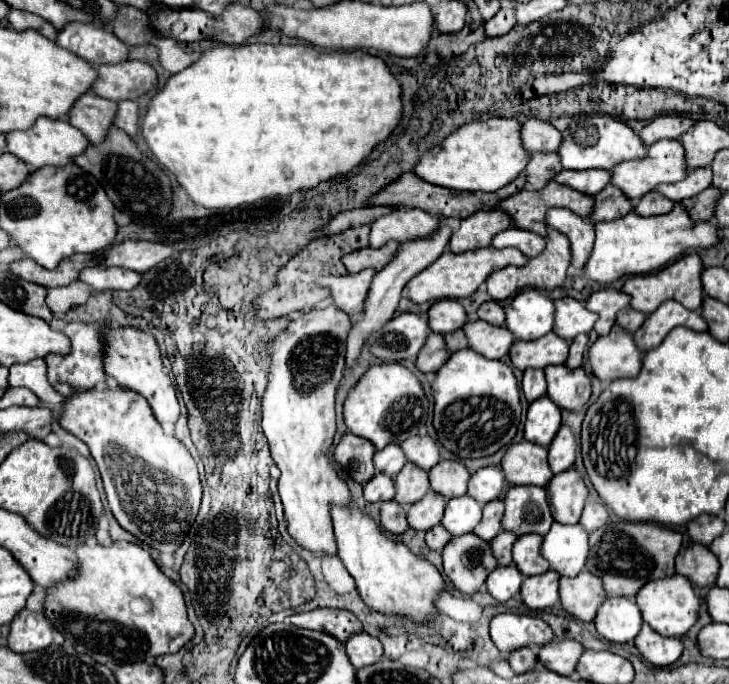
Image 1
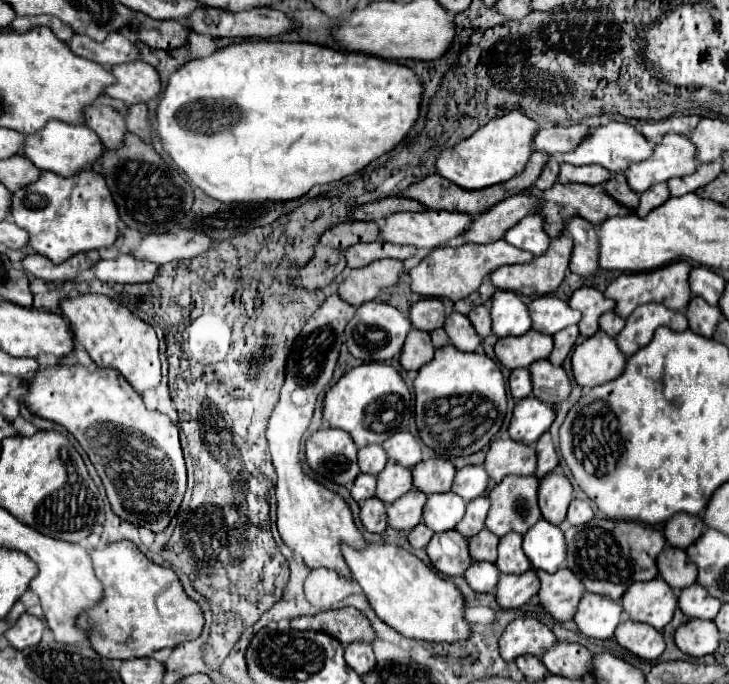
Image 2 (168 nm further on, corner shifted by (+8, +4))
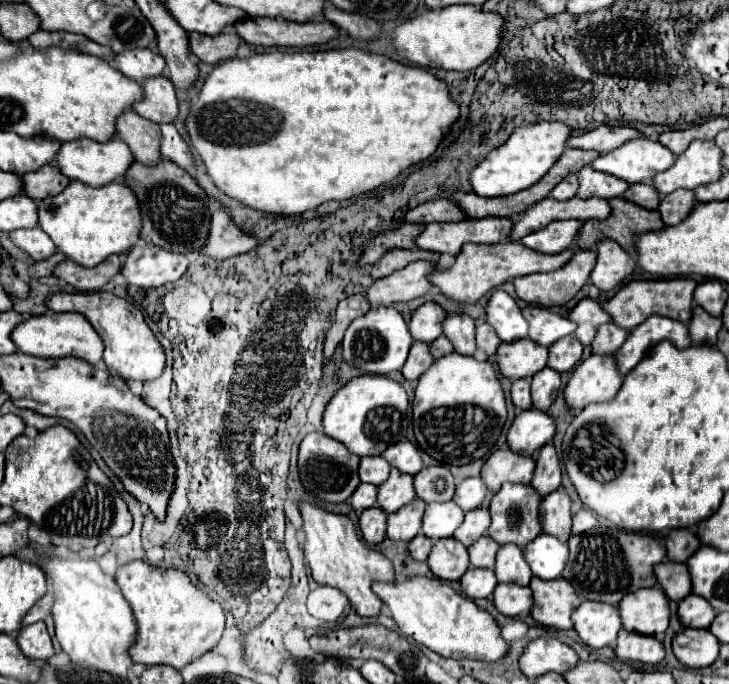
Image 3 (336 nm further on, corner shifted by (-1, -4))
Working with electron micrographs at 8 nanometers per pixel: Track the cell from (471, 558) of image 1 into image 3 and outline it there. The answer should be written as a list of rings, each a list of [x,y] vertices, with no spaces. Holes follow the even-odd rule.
[[[456,538],[436,540],[428,556],[428,566],[434,576],[442,580],[458,580],[470,568],[466,546],[462,546]]]

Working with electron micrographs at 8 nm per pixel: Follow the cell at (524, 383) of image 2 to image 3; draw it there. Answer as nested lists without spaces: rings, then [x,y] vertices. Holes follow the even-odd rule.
[[[514,380],[512,382],[512,388],[510,388],[510,394],[512,394],[512,402],[516,406],[516,410],[528,410],[532,408],[532,396],[530,396],[530,380]]]

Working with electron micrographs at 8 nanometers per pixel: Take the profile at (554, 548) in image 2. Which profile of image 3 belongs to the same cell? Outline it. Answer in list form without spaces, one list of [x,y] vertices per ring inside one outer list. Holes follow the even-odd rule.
[[[544,532],[528,542],[522,552],[534,576],[540,576],[542,580],[558,578],[568,562],[568,546]]]

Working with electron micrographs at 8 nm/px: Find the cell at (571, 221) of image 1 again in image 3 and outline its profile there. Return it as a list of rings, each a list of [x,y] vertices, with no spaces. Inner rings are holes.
[[[602,240],[598,242],[598,262],[590,280],[596,288],[608,292],[620,286],[624,278],[634,272],[634,268],[636,262],[626,250],[622,250],[614,240]]]

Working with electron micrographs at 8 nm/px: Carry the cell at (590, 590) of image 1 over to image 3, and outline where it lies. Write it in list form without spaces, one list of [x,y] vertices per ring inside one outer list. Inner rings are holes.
[[[534,576],[530,580],[530,588],[534,594],[534,604],[530,610],[532,618],[548,628],[570,630],[570,614],[580,606],[580,598],[574,592],[572,584],[564,578],[540,580]]]

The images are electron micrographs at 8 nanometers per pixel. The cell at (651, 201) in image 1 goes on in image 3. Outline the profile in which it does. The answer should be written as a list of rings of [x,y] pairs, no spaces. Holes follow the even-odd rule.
[[[676,190],[672,194],[666,194],[660,200],[658,212],[662,214],[662,220],[666,226],[678,224],[680,220],[684,220],[684,214],[688,214],[692,210],[692,206],[696,206],[698,200],[694,196],[694,190]]]

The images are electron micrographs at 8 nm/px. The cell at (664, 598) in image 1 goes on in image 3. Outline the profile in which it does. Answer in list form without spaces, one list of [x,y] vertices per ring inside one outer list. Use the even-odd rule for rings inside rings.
[[[660,586],[630,592],[618,604],[622,626],[646,636],[662,636],[670,622],[668,598]]]

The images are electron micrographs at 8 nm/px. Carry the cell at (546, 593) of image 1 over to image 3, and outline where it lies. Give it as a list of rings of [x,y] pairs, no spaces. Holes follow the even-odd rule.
[[[498,584],[494,588],[494,606],[500,614],[518,618],[530,612],[532,608],[532,590],[528,586],[516,584]]]

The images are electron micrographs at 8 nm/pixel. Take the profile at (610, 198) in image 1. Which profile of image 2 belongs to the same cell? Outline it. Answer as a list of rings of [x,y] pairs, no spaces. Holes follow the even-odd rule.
[[[615,174],[611,180],[607,180],[607,184],[603,184],[605,192],[615,200],[619,202],[621,206],[625,208],[631,208],[635,210],[637,204],[639,204],[639,196],[627,186],[627,180],[623,174]]]

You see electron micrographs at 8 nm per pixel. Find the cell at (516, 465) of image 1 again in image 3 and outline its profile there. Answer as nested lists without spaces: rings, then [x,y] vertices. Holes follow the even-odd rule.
[[[496,450],[488,456],[482,466],[480,478],[488,484],[490,492],[498,492],[504,482],[522,482],[528,484],[534,474],[534,460],[518,456],[510,450]]]

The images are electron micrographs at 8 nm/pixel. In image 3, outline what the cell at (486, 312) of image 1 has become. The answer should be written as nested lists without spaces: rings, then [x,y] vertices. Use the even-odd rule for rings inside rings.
[[[480,322],[476,326],[476,346],[478,346],[478,350],[492,356],[492,354],[496,354],[498,344],[500,344],[500,338],[496,338],[494,328],[490,328],[486,322]]]

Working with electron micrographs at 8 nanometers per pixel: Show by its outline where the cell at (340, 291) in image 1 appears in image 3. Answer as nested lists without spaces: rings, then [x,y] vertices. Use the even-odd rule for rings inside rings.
[[[426,260],[412,262],[406,268],[376,280],[366,290],[366,298],[370,306],[376,308],[376,306],[392,306],[396,302],[408,302],[418,296],[424,296],[432,288],[428,274],[434,272],[436,268],[438,268],[436,264]]]

